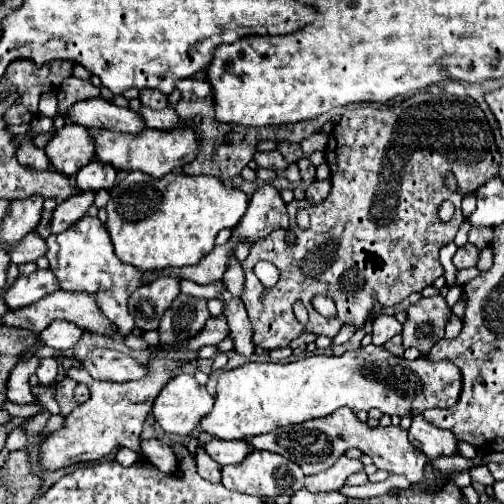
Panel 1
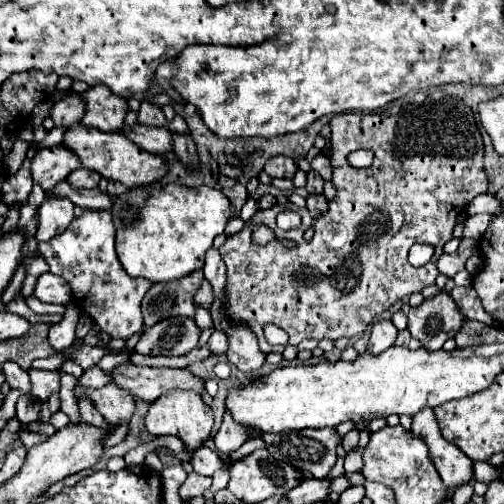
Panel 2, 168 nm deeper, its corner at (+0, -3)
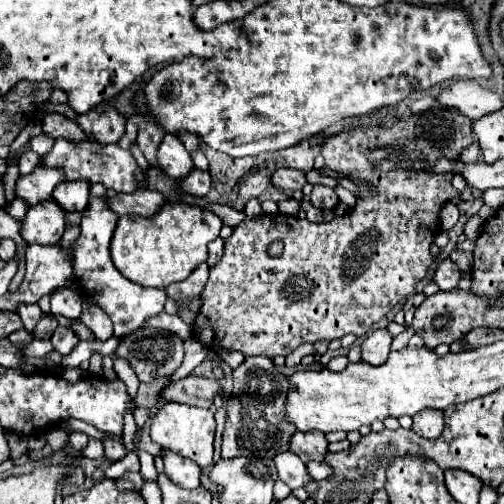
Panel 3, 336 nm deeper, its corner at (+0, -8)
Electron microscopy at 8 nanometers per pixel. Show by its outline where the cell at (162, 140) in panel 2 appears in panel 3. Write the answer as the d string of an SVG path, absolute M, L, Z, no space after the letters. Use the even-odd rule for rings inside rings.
M165 134L159 152L157 152L157 162L159 168L169 174L171 178L181 178L187 176L187 172L191 172L193 162L189 152L185 150L185 146L181 144L181 140L175 134Z

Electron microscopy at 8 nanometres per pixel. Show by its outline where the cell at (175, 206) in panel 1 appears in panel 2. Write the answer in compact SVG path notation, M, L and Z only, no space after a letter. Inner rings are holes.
M177 183L145 191L141 187L121 193L113 203L113 223L117 229L115 249L123 269L131 277L145 277L153 283L175 281L203 267L205 251L223 233L233 207L219 189L189 189Z

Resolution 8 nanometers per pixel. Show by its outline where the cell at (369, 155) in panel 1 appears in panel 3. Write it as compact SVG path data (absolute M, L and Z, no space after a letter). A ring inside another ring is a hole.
M445 108L411 114L409 118L401 118L391 128L369 126L327 136L321 146L325 166L355 182L359 190L355 206L349 208L343 216L321 224L285 214L245 218L225 240L223 258L209 272L209 280L201 294L201 310L193 326L195 336L207 348L239 350L245 356L267 358L287 356L305 342L329 342L333 338L343 338L349 332L355 336L365 336L375 322L379 322L405 296L411 296L417 284L427 278L431 266L437 260L437 256L431 254L431 246L439 230L439 214L449 200L459 196L459 190L455 190L451 184L453 176L449 174L411 170L395 164L393 160L371 164L365 158L365 150L387 148L411 156L411 160L423 156L427 162L435 162L439 156L459 158L459 154L471 144L471 120ZM275 240L283 240L285 248L281 256L271 258L267 248Z

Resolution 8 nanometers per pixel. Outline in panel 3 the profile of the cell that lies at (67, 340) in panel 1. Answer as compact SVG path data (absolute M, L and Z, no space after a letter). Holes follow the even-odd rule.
M59 326L51 336L51 344L59 354L69 354L77 342L79 342L79 336L71 328L63 328L63 326Z

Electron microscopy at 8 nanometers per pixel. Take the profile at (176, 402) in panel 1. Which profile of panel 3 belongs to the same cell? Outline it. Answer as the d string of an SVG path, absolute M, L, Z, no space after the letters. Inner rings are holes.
M169 402L151 420L151 440L153 442L185 458L195 460L201 468L209 466L213 460L213 436L215 436L215 418L211 410Z

